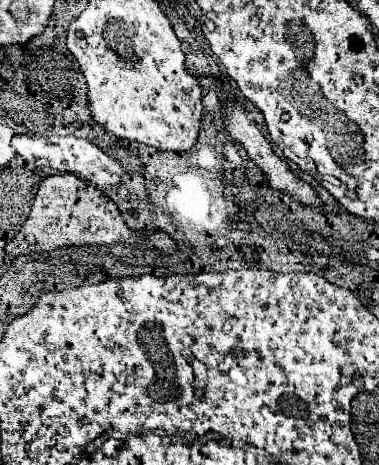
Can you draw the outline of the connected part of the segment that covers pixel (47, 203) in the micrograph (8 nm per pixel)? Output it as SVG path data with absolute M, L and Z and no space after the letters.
M64 173L48 175L40 183L30 213L16 235L18 239L26 239L28 243L34 243L34 245L26 245L24 241L24 249L32 249L40 253L48 253L52 249L66 245L112 245L118 241L126 241L142 247L142 243L138 241L140 233L132 233L126 227L112 199L102 195L102 191L92 187L88 181Z

